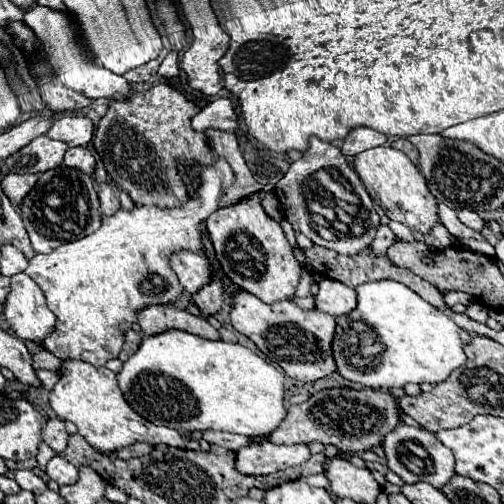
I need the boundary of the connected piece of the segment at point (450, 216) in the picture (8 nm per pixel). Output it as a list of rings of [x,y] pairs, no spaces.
[[[438,204],[438,222],[456,238],[478,238],[484,240],[484,236],[480,232],[474,232],[470,228],[466,228],[458,218],[456,212],[452,208],[448,208],[446,204]]]

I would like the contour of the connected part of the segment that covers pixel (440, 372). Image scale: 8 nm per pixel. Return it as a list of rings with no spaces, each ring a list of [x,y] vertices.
[[[378,280],[378,282],[366,282],[356,288],[358,292],[358,306],[348,316],[336,318],[336,332],[334,332],[334,360],[338,366],[338,372],[366,388],[404,388],[408,382],[442,382],[450,376],[452,370],[466,364],[466,354],[462,350],[462,340],[458,336],[458,326],[438,308],[422,300],[416,292],[412,292],[408,286],[396,282],[396,280]]]

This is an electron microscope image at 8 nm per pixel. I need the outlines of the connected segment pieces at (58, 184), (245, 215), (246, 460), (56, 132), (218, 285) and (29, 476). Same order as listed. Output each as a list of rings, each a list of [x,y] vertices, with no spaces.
[[[68,166],[52,168],[38,174],[38,182],[20,204],[20,214],[32,240],[32,248],[42,254],[52,252],[64,242],[72,242],[96,232],[102,220],[98,194],[92,178]]]
[[[258,194],[244,202],[218,208],[206,220],[216,258],[224,274],[242,290],[258,296],[266,304],[288,300],[294,296],[300,280],[300,264],[292,254],[292,246],[276,220],[272,220],[260,206]]]
[[[270,440],[260,444],[250,444],[236,452],[236,468],[242,474],[258,476],[284,470],[288,466],[298,466],[310,458],[308,444],[274,444]]]
[[[62,116],[46,132],[52,140],[62,140],[68,146],[84,146],[94,134],[94,126],[86,116]]]
[[[212,272],[210,282],[208,282],[206,286],[202,286],[202,288],[194,294],[194,302],[196,302],[196,306],[200,308],[202,316],[210,316],[210,314],[214,314],[214,312],[220,310],[220,306],[222,306],[222,294],[224,294],[222,282],[220,282],[218,274]]]
[[[16,470],[14,480],[18,482],[18,486],[22,490],[30,490],[34,494],[42,494],[46,490],[46,482],[42,478],[38,478],[34,472],[30,470]]]

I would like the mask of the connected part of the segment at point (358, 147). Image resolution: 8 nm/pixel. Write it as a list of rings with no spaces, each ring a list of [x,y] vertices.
[[[358,126],[358,128],[352,128],[350,134],[344,138],[342,154],[356,156],[356,154],[360,154],[364,150],[370,150],[370,148],[376,148],[376,146],[384,146],[386,140],[388,138],[382,132],[366,128],[366,126]]]

